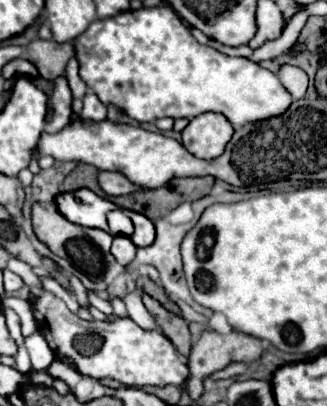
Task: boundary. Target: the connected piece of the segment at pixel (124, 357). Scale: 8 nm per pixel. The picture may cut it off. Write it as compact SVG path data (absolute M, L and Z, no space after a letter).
M30 286L30 306L40 334L60 360L74 360L76 370L92 378L114 378L124 386L180 386L188 378L184 358L172 348L172 342L160 332L146 332L130 318L116 318L110 322L86 322L72 314L66 304L44 288Z

